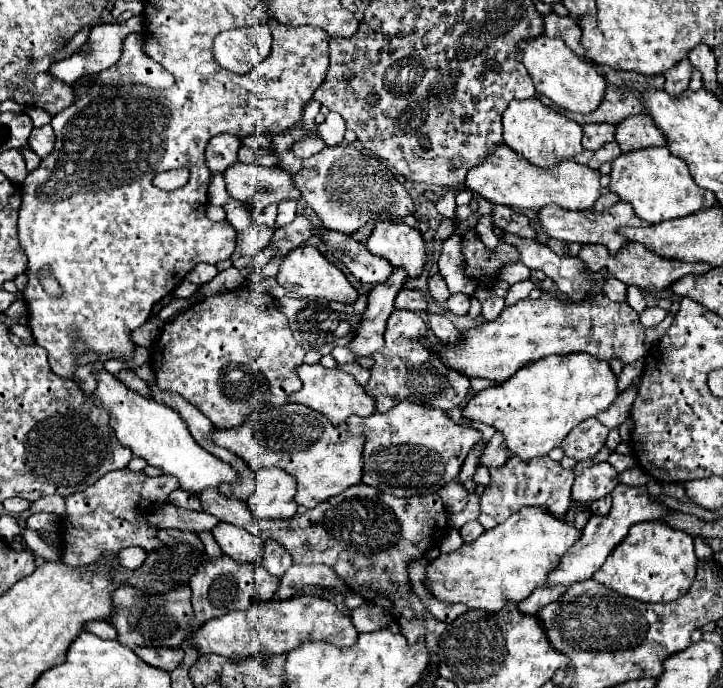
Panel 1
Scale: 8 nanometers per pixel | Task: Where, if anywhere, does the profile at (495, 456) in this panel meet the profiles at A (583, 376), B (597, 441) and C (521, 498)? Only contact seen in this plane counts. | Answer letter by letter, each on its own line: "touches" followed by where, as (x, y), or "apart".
A: touches (505, 441)
B: apart
C: touches (500, 465)

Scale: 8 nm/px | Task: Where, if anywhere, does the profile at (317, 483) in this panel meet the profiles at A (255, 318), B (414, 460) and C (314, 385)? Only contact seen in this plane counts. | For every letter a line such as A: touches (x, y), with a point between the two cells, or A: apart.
A: touches (251, 415)
B: touches (363, 448)
C: touches (318, 412)

